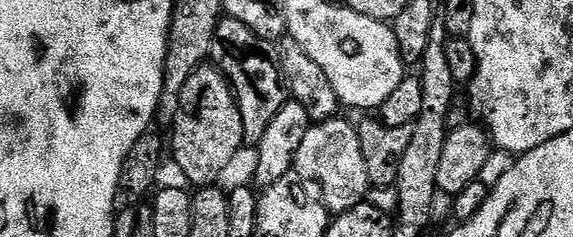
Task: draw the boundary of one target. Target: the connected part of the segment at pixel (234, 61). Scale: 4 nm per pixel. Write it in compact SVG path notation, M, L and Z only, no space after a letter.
M223 17L218 22L216 59L221 70L225 71L234 95L238 98L240 117L244 125L244 140L257 141L264 137L264 129L272 125L272 117L280 113L288 101L288 88L284 82L278 62L280 51L275 40L260 37L240 21Z

